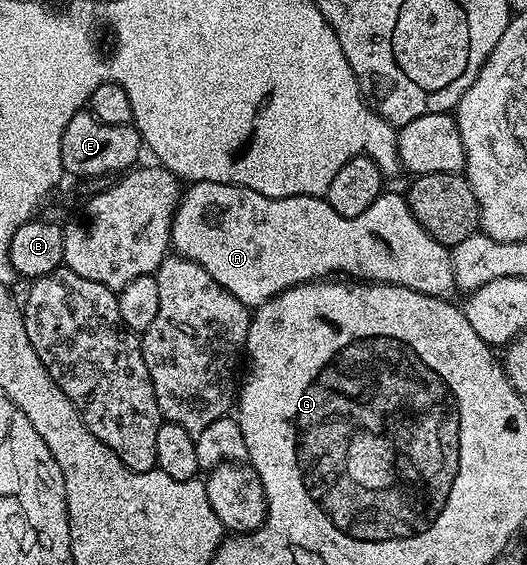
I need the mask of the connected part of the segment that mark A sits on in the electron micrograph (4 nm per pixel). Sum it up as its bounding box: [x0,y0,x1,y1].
[171,182,455,308]

